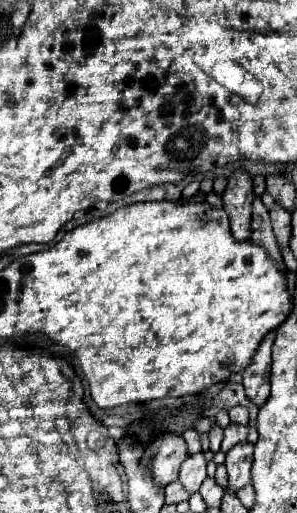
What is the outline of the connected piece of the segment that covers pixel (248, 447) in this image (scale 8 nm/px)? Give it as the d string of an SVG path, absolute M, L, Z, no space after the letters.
M240 442L226 454L230 490L238 490L252 482L252 474L250 474L252 460L254 460L252 454L254 454L254 446L250 442Z

